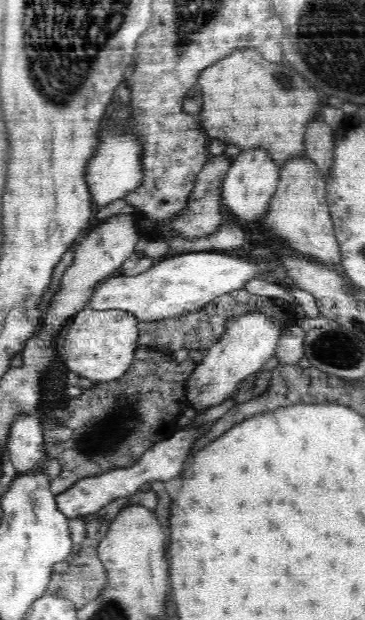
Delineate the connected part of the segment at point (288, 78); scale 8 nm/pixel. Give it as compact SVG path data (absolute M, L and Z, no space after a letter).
M254 48L235 50L200 73L196 84L201 91L204 104L204 110L200 112L200 120L202 120L202 130L208 136L218 138L224 144L240 146L244 150L266 148L274 159L274 163L280 167L288 159L305 154L304 128L308 122L319 116L318 94L314 92L314 88L306 84L306 80L298 76L294 68L272 64L264 60L260 54L261 51Z

